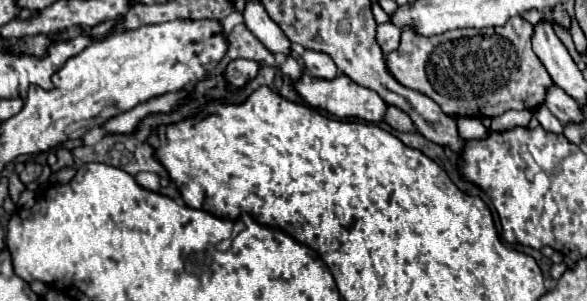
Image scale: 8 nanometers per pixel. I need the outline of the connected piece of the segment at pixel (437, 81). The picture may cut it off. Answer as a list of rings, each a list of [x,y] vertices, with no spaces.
[[[520,16],[510,18],[504,26],[498,28],[482,28],[482,30],[458,28],[430,38],[418,36],[410,28],[402,28],[400,46],[398,50],[386,54],[386,64],[392,76],[400,84],[430,96],[442,108],[442,112],[452,118],[462,118],[462,116],[494,118],[508,110],[536,110],[538,106],[544,104],[546,88],[550,88],[550,84],[554,82],[546,72],[546,68],[542,68],[538,56],[534,56],[534,50],[530,48],[532,34],[534,34],[534,26]]]

